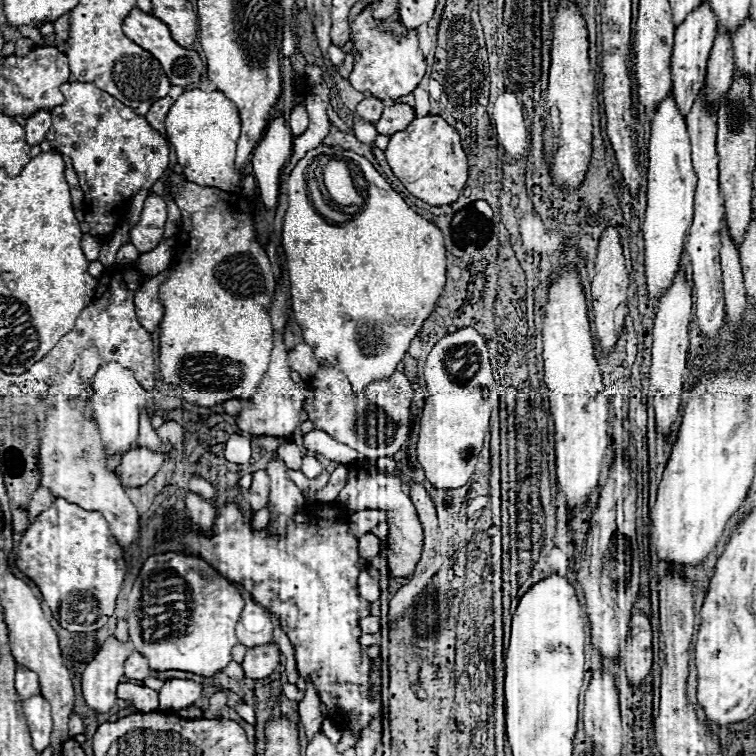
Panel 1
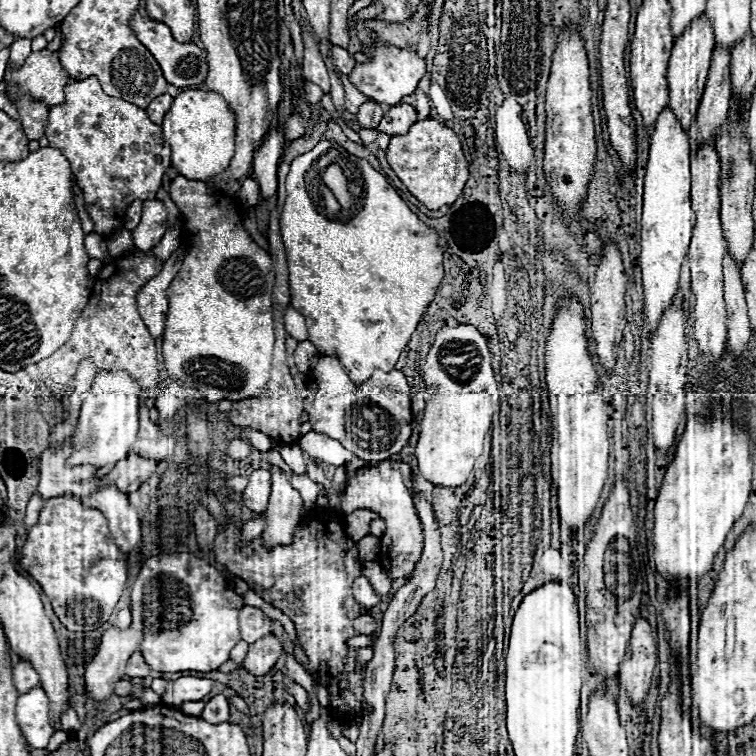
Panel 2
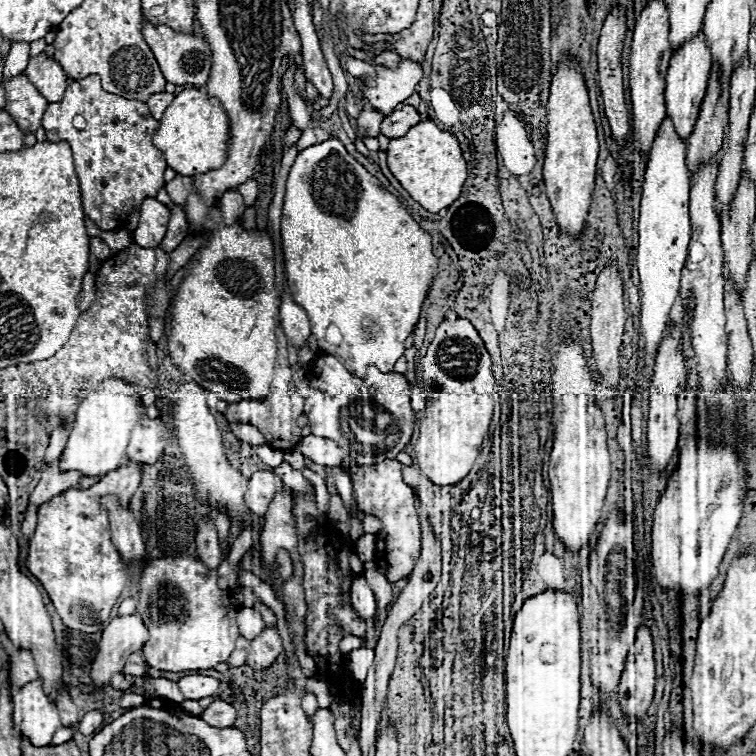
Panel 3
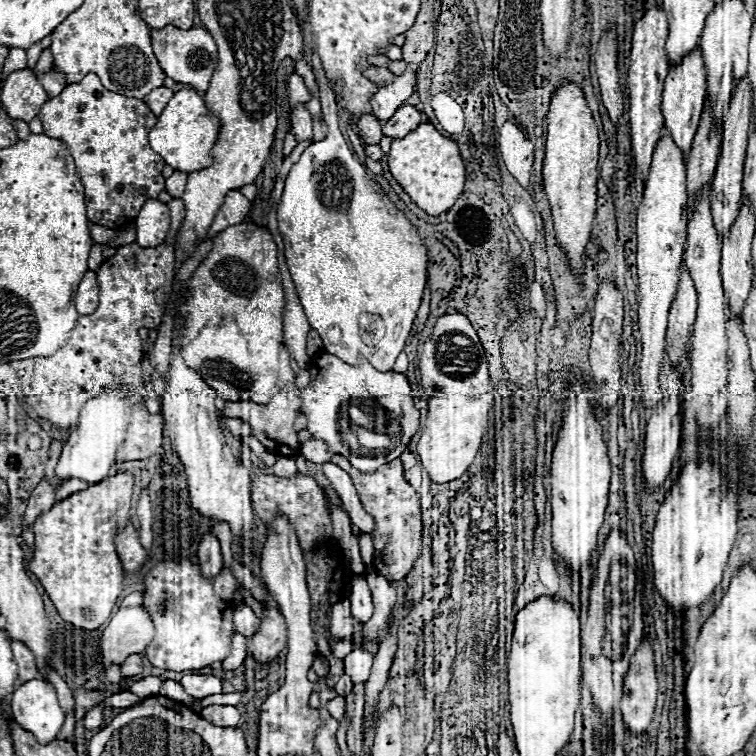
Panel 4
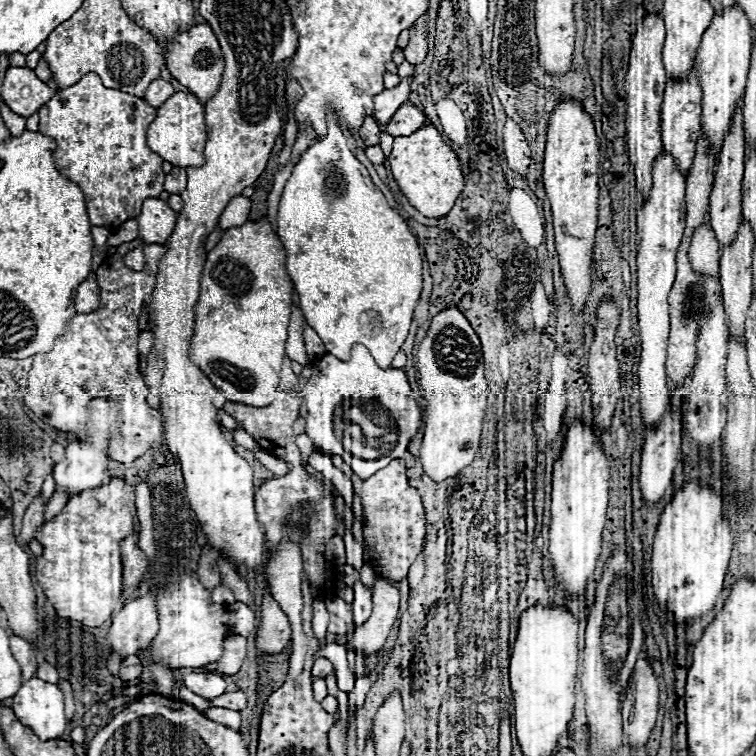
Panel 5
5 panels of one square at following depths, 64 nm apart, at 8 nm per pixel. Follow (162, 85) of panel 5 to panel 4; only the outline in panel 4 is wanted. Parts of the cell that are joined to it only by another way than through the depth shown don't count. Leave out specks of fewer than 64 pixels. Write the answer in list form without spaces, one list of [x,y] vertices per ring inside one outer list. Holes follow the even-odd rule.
[[[162,86],[162,88],[152,90],[152,92],[144,98],[144,102],[146,102],[148,108],[154,112],[154,116],[158,116],[158,114],[162,114],[162,110],[166,108],[166,102],[170,102],[172,96],[174,96],[174,92]]]

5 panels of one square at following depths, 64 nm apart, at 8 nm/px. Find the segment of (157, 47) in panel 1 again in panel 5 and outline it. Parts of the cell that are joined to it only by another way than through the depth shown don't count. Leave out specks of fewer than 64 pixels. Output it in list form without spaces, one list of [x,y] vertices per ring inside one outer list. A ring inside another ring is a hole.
[[[200,24],[188,32],[174,34],[172,40],[168,40],[168,44],[164,46],[164,62],[166,62],[166,68],[170,70],[170,74],[180,84],[188,86],[200,98],[202,104],[206,104],[220,86],[220,78],[222,78],[222,70],[224,70],[224,56],[222,56],[220,44],[208,24]]]

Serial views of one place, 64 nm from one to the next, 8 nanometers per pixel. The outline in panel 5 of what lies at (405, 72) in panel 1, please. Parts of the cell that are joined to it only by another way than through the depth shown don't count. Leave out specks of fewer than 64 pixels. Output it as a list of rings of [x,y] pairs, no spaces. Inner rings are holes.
[[[402,78],[398,86],[394,88],[384,88],[380,94],[374,96],[374,118],[380,122],[380,124],[386,124],[394,112],[404,104],[408,102],[408,96],[410,96],[410,78]]]

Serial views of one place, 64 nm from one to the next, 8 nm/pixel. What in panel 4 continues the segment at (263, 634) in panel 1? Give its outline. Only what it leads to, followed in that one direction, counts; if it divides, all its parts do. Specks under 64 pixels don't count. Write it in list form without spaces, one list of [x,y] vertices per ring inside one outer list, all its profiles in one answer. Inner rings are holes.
[[[238,604],[236,606],[236,612],[234,612],[234,626],[236,626],[236,632],[250,638],[258,632],[260,628],[260,618],[254,616],[252,608],[250,606],[244,606],[244,604]]]

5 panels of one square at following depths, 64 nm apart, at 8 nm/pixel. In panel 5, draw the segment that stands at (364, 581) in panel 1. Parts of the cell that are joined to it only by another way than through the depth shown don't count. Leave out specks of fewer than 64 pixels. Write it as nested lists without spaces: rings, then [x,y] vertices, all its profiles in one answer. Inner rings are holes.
[[[354,584],[354,602],[352,602],[352,616],[355,625],[361,625],[372,614],[372,592],[362,584]]]

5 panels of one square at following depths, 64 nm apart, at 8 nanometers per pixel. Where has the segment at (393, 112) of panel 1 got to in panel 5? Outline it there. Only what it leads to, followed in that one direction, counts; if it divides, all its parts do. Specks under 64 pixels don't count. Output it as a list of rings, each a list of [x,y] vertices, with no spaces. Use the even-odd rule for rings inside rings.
[[[402,104],[396,114],[390,118],[390,122],[386,124],[386,132],[392,136],[398,134],[412,134],[414,130],[418,130],[420,126],[426,124],[426,116],[422,110],[418,110],[414,104]]]

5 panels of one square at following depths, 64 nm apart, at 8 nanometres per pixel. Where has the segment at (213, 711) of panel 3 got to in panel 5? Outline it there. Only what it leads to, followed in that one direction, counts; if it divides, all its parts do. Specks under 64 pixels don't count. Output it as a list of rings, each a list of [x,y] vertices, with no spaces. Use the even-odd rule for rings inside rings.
[[[208,708],[208,710],[204,710],[204,714],[206,714],[210,720],[218,722],[218,724],[224,724],[224,726],[228,726],[228,728],[232,728],[232,730],[240,730],[240,712],[236,712],[236,710]]]

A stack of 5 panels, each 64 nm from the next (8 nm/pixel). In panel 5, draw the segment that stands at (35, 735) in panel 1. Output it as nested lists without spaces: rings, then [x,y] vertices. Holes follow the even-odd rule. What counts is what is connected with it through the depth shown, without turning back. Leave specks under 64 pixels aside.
[[[32,678],[20,686],[12,700],[16,718],[40,740],[54,740],[64,734],[64,696],[56,684]]]

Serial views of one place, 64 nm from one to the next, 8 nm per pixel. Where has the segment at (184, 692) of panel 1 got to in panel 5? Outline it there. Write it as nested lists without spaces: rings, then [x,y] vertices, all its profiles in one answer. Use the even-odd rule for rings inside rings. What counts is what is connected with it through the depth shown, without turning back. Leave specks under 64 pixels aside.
[[[188,674],[184,678],[184,684],[190,692],[202,696],[202,698],[216,698],[226,692],[226,682],[220,674]]]

